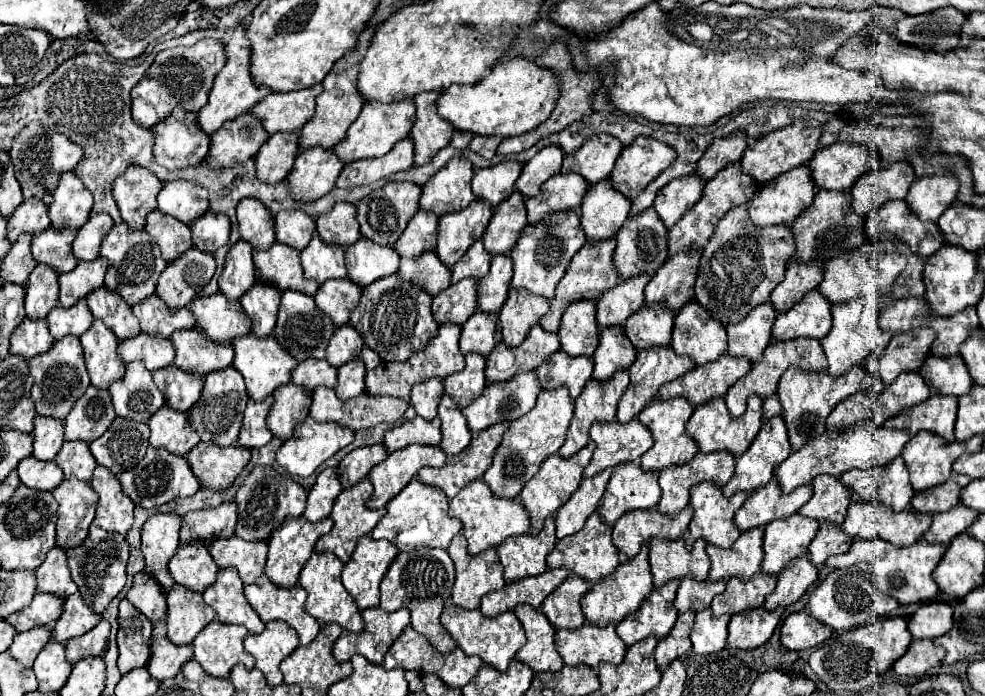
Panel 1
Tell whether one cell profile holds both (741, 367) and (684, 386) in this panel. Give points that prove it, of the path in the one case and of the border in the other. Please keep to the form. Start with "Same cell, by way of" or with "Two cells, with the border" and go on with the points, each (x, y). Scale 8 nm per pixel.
Same cell, by way of (712, 371)

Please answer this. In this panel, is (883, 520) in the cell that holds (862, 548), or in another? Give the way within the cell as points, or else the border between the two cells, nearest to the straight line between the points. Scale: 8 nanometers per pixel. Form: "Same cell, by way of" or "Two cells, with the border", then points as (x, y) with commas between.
Two cells, with the border (854, 540), (883, 540), (892, 546), (903, 548), (910, 547), (913, 543), (923, 538)

